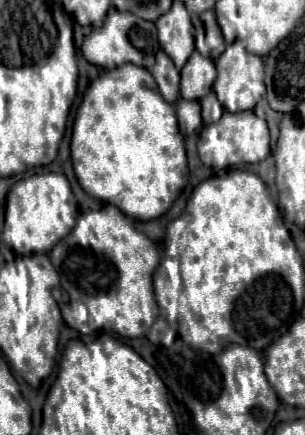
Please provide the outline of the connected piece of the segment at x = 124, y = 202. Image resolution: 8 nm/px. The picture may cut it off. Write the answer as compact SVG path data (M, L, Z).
M121 65L105 75L99 75L83 95L77 111L70 144L71 161L83 191L95 199L119 207L133 219L157 219L177 199L187 177L187 157L183 135L177 127L175 109L167 103L153 79L153 75L137 65Z

